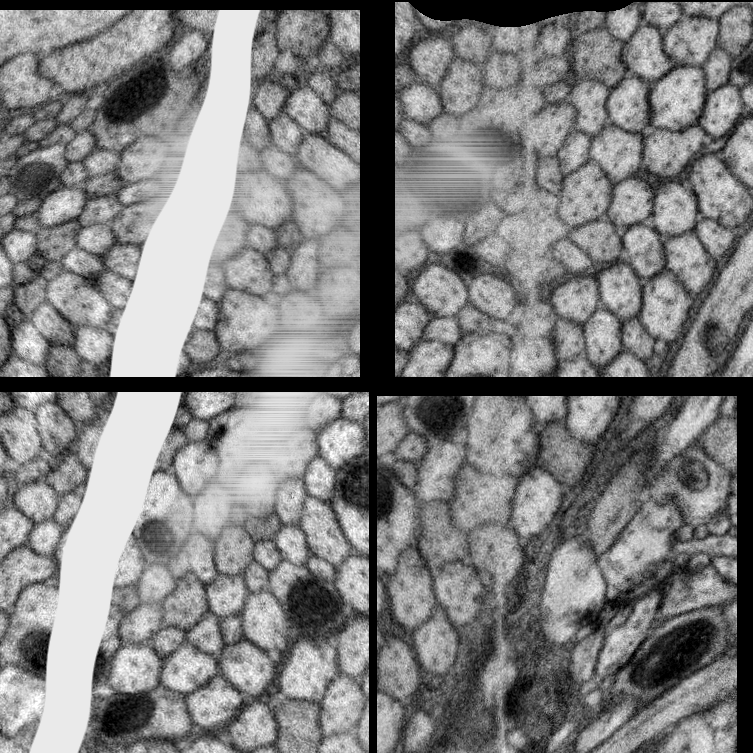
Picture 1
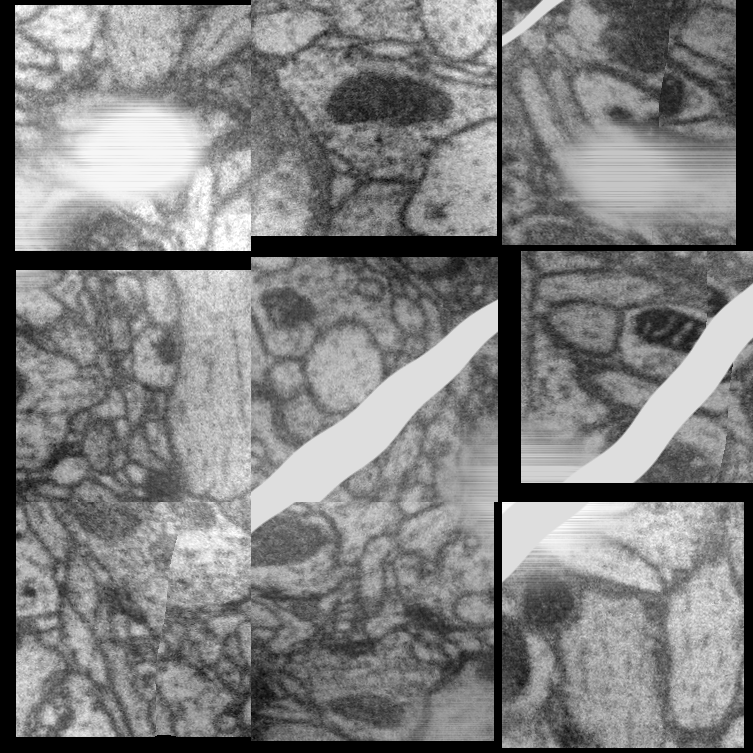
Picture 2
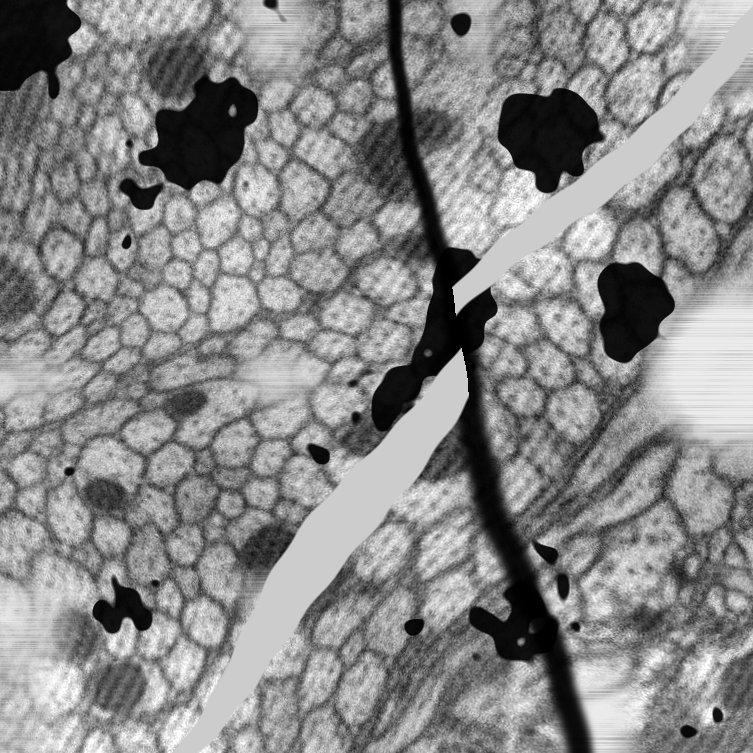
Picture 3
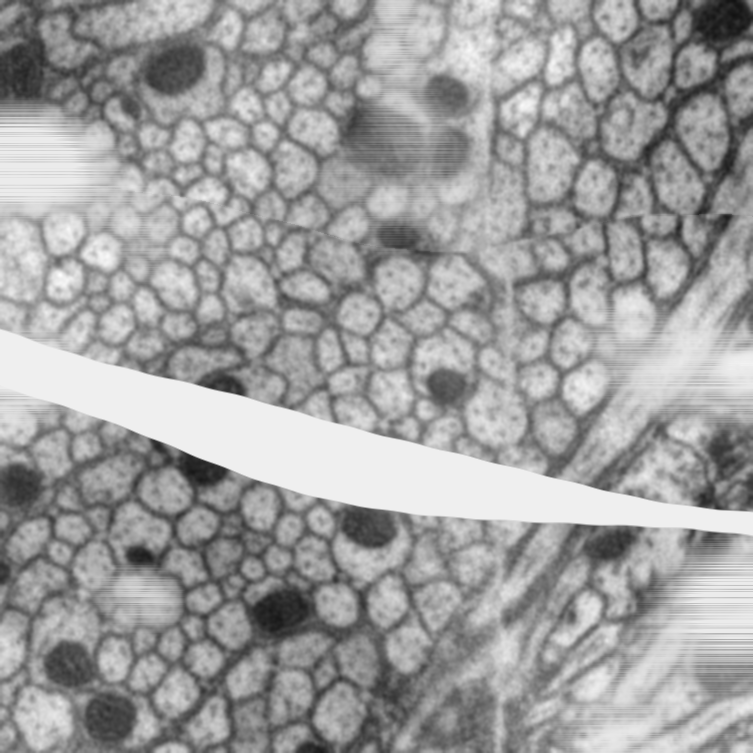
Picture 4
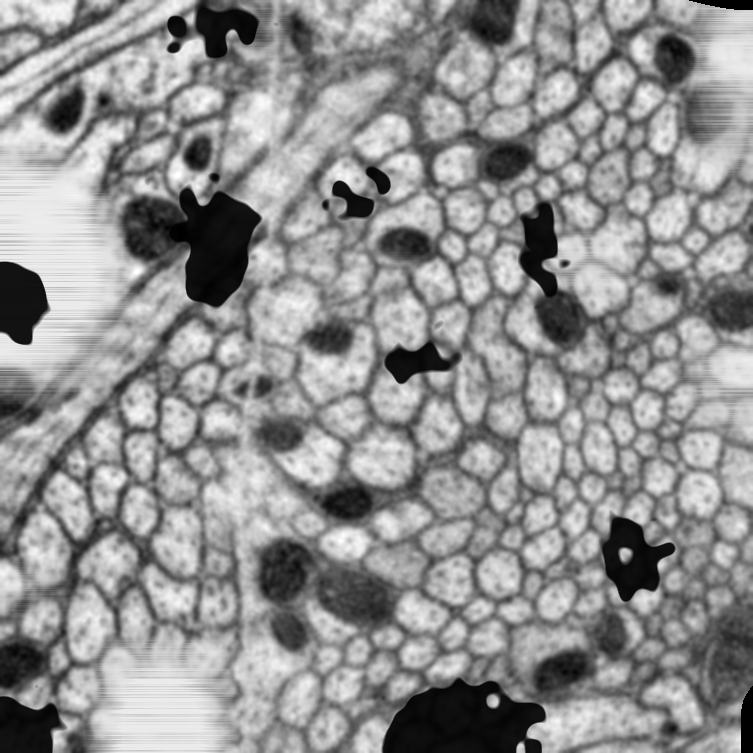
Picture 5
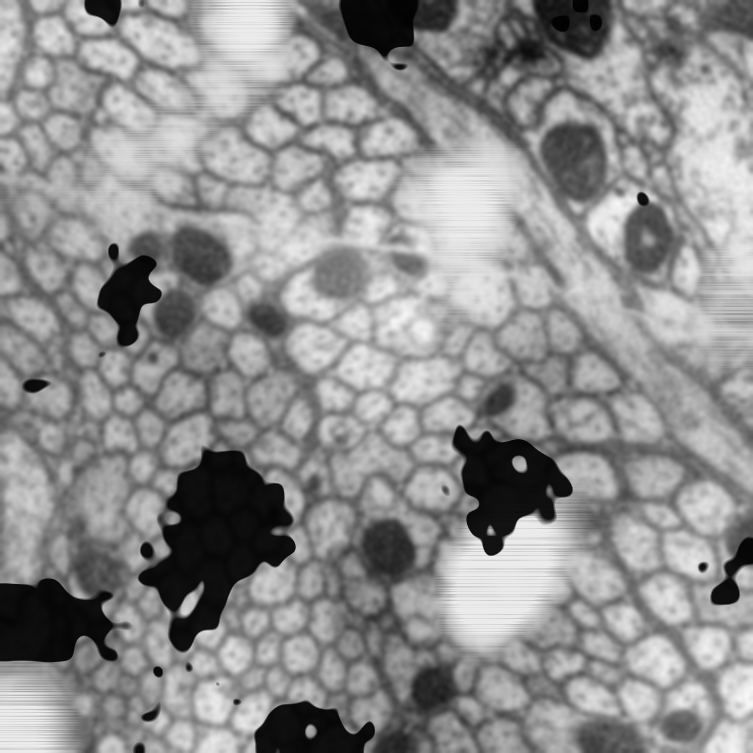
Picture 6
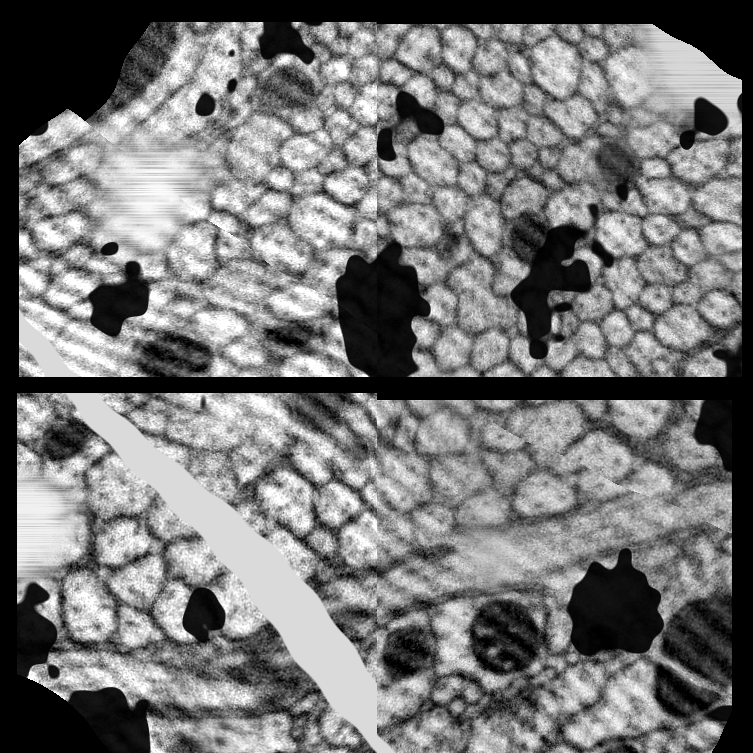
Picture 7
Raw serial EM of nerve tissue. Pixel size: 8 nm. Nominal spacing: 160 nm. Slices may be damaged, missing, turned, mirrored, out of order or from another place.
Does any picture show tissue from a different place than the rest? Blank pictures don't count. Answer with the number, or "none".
2

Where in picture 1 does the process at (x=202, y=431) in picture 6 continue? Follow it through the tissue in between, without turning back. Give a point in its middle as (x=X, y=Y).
(x=264, y=199)

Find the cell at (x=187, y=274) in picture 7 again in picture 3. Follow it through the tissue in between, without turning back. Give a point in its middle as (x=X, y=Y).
(x=318, y=149)

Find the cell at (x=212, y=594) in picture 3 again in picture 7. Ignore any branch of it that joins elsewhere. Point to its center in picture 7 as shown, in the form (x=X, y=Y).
(x=684, y=327)

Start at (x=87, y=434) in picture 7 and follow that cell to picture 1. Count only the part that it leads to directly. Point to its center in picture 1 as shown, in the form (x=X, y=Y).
(x=620, y=153)

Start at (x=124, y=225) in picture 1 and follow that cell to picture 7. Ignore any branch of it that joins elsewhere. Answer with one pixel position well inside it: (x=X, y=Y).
(x=347, y=185)

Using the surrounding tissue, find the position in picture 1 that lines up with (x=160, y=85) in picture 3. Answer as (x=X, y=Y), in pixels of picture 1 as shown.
(x=120, y=111)

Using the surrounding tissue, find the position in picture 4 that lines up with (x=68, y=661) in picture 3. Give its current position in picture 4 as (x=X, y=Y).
(x=65, y=686)

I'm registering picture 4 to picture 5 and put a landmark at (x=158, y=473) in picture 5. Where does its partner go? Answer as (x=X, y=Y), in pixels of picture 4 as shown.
(x=602, y=239)

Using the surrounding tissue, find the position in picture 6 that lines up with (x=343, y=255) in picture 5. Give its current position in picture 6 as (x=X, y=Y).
(x=510, y=347)

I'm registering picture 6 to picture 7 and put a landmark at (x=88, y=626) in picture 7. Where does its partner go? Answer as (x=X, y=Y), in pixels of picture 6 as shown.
(x=307, y=52)

